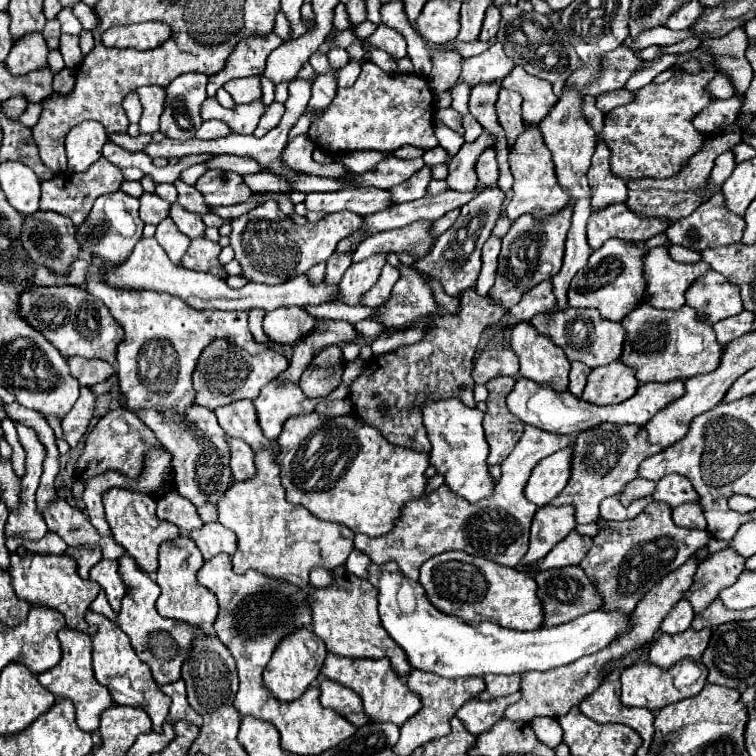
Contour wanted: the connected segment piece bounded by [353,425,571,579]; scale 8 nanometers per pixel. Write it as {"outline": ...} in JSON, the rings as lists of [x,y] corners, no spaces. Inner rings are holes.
{"outline":[[[525,425],[525,433],[517,447],[509,453],[505,463],[501,463],[501,477],[495,483],[493,495],[481,499],[479,503],[469,503],[459,495],[453,495],[449,487],[441,485],[437,491],[427,493],[425,497],[411,501],[405,505],[403,515],[395,529],[383,537],[367,537],[355,535],[353,545],[361,553],[369,555],[369,559],[377,565],[385,561],[395,561],[403,575],[411,579],[419,579],[419,567],[445,551],[465,551],[469,555],[485,557],[499,565],[515,567],[521,557],[527,553],[529,547],[529,527],[531,519],[537,511],[533,503],[529,503],[523,495],[527,485],[529,473],[533,467],[547,455],[571,445],[571,437],[567,435],[553,435],[541,431],[537,427]],[[495,511],[503,511],[507,515],[493,515]]]}

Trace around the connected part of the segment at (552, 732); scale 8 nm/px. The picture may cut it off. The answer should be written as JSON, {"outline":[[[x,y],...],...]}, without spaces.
{"outline":[[[537,717],[531,723],[531,729],[549,747],[557,747],[563,741],[563,731],[561,731],[561,725],[557,723],[555,717]]]}

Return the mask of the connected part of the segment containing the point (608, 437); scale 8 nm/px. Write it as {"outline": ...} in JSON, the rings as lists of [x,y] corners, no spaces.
{"outline":[[[603,423],[601,427],[593,427],[589,431],[583,431],[581,435],[577,435],[575,447],[573,447],[573,469],[571,469],[571,479],[565,487],[565,491],[561,491],[561,495],[557,495],[557,499],[553,499],[553,503],[549,505],[571,505],[575,509],[575,521],[577,523],[593,523],[599,519],[599,503],[605,497],[617,495],[629,481],[637,479],[637,469],[641,465],[643,459],[647,459],[649,455],[659,453],[661,447],[647,443],[647,433],[645,427],[637,427],[637,425],[625,425],[625,427],[615,427],[611,423]]]}

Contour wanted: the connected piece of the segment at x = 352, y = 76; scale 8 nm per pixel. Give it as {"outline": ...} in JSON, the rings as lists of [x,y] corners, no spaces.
{"outline":[[[351,61],[351,67],[343,67],[341,71],[337,71],[337,81],[339,87],[351,87],[361,71],[361,63],[359,61]]]}

